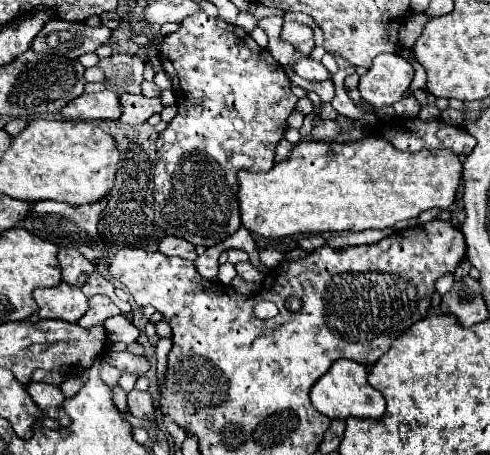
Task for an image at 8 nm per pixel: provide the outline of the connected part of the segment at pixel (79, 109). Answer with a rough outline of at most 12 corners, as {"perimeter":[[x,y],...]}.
{"perimeter":[[115,91],[79,95],[63,111],[65,119],[119,119]]}

